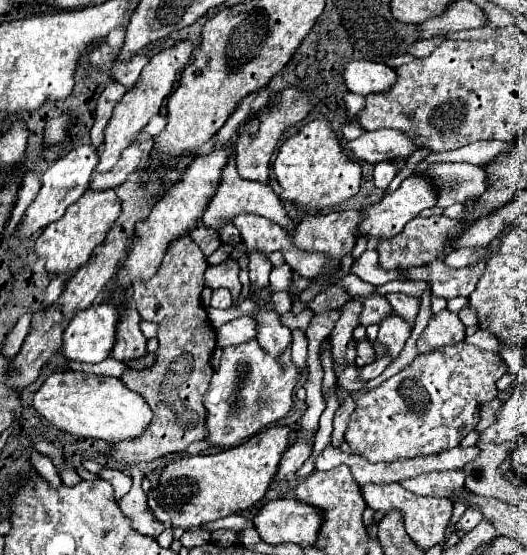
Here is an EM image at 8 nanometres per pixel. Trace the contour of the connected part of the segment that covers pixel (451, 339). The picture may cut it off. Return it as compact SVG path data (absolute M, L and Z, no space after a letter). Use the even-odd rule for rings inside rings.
M442 309L440 313L434 313L428 321L428 327L418 339L418 351L428 353L442 345L454 345L464 341L464 325L458 319L456 313Z

